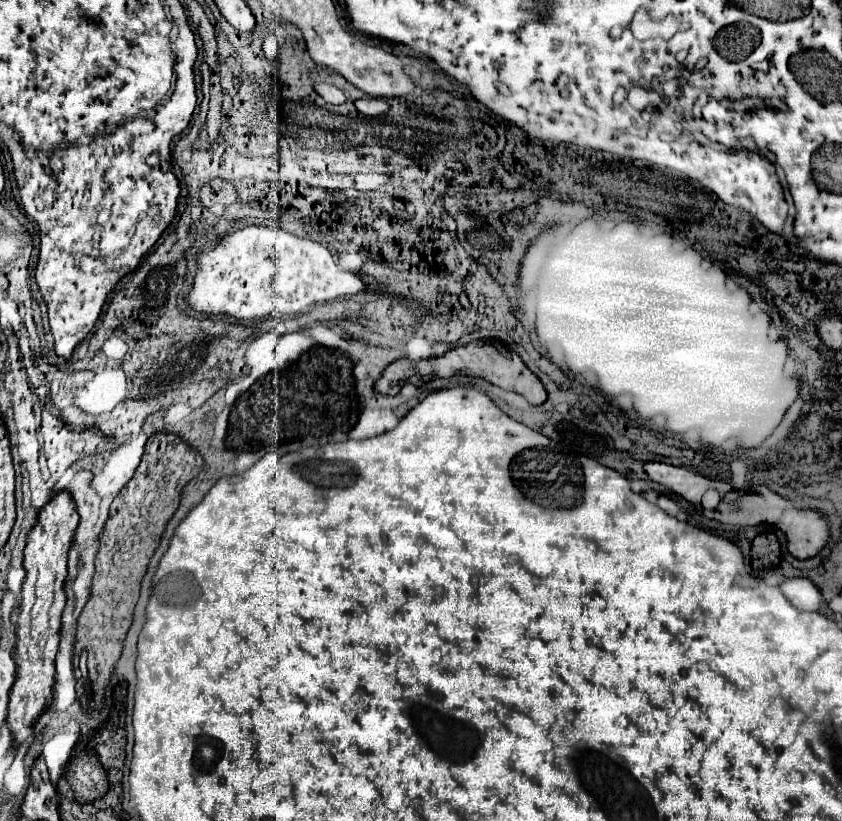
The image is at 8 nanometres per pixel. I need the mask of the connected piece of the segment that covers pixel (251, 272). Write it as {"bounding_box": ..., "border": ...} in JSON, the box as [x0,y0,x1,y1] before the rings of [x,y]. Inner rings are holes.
{"bounding_box":[188,226,364,320],"border":[[[246,226],[242,230],[232,232],[220,244],[204,250],[198,256],[198,274],[188,294],[188,300],[190,300],[190,306],[198,312],[206,312],[212,316],[224,314],[224,316],[234,316],[238,320],[252,320],[252,318],[264,318],[270,314],[306,312],[316,302],[346,298],[360,292],[362,288],[364,288],[362,280],[352,272],[348,272],[346,276],[346,270],[342,270],[336,264],[334,256],[326,246],[312,242],[308,238],[298,238],[290,232],[284,232],[282,228]]]}

